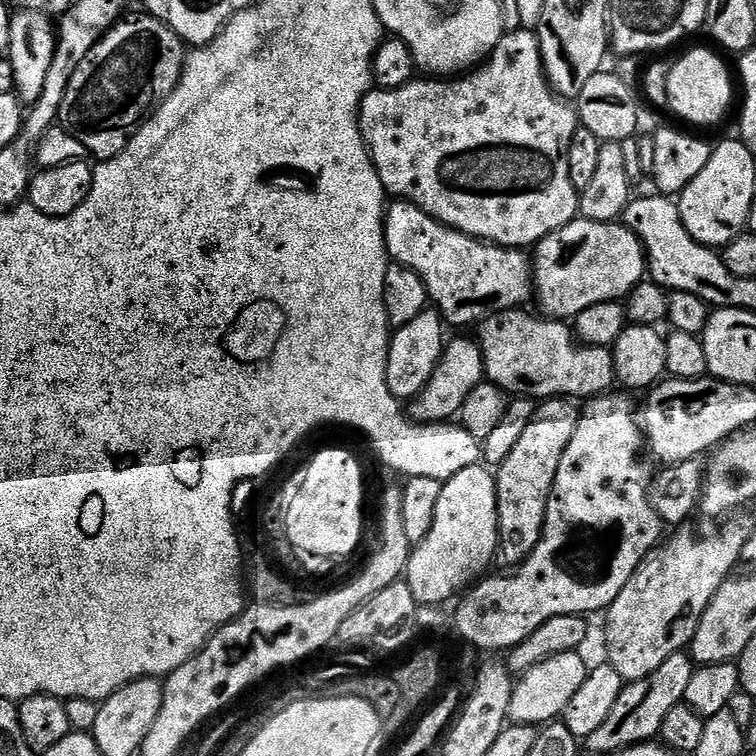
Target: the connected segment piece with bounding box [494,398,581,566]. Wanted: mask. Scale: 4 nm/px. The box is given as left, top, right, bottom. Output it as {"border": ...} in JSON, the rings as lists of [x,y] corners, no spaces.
{"border":[[[568,398],[545,399],[537,407],[522,438],[514,445],[514,451],[495,469],[500,535],[498,556],[511,566],[523,564],[534,546],[538,546],[550,490],[554,486],[554,474],[558,474],[558,462],[562,462],[562,454],[566,454],[566,446],[570,446],[570,438],[574,438],[574,430],[580,421],[581,409],[575,406]]]}

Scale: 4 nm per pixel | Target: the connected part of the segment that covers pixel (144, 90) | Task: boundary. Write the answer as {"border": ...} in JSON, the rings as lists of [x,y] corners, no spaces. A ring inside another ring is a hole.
{"border":[[[147,14],[139,15],[133,20],[121,19],[97,42],[94,50],[90,50],[90,54],[86,54],[86,59],[79,64],[78,70],[74,70],[74,78],[70,78],[70,86],[66,86],[66,96],[62,98],[59,127],[78,138],[78,142],[86,146],[88,156],[96,156],[97,161],[114,158],[127,146],[129,138],[149,115],[158,97],[168,96],[175,90],[180,81],[180,72],[184,69],[186,45],[180,36],[174,34],[174,30],[166,27],[161,20]]]}

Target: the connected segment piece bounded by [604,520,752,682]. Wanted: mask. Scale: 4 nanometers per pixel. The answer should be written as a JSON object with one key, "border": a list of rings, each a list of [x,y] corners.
{"border":[[[736,520],[733,524],[726,525],[721,532],[714,533],[712,540],[696,540],[694,533],[680,532],[673,540],[665,539],[659,547],[648,553],[648,557],[638,566],[630,582],[622,586],[622,594],[618,594],[618,598],[614,598],[614,602],[606,609],[606,660],[614,666],[614,670],[618,670],[625,682],[644,680],[654,674],[654,670],[658,670],[658,666],[662,666],[662,662],[666,662],[670,654],[687,649],[691,645],[706,606],[710,606],[714,594],[718,594],[718,590],[737,571],[736,563],[748,544],[748,535],[751,532],[752,528],[746,521]]]}

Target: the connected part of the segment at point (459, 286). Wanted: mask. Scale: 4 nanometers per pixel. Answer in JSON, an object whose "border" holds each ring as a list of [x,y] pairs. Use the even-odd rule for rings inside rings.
{"border":[[[392,202],[387,205],[384,213],[384,241],[388,247],[389,257],[395,263],[414,270],[414,274],[422,278],[429,301],[449,325],[452,323],[476,326],[487,316],[511,308],[519,309],[527,305],[524,303],[528,299],[533,299],[532,260],[527,251],[519,248],[502,248],[498,244],[477,240],[475,236],[467,236],[465,232],[458,232],[455,228],[447,228],[445,224],[439,224],[433,216],[427,216],[421,208],[413,204]]]}

